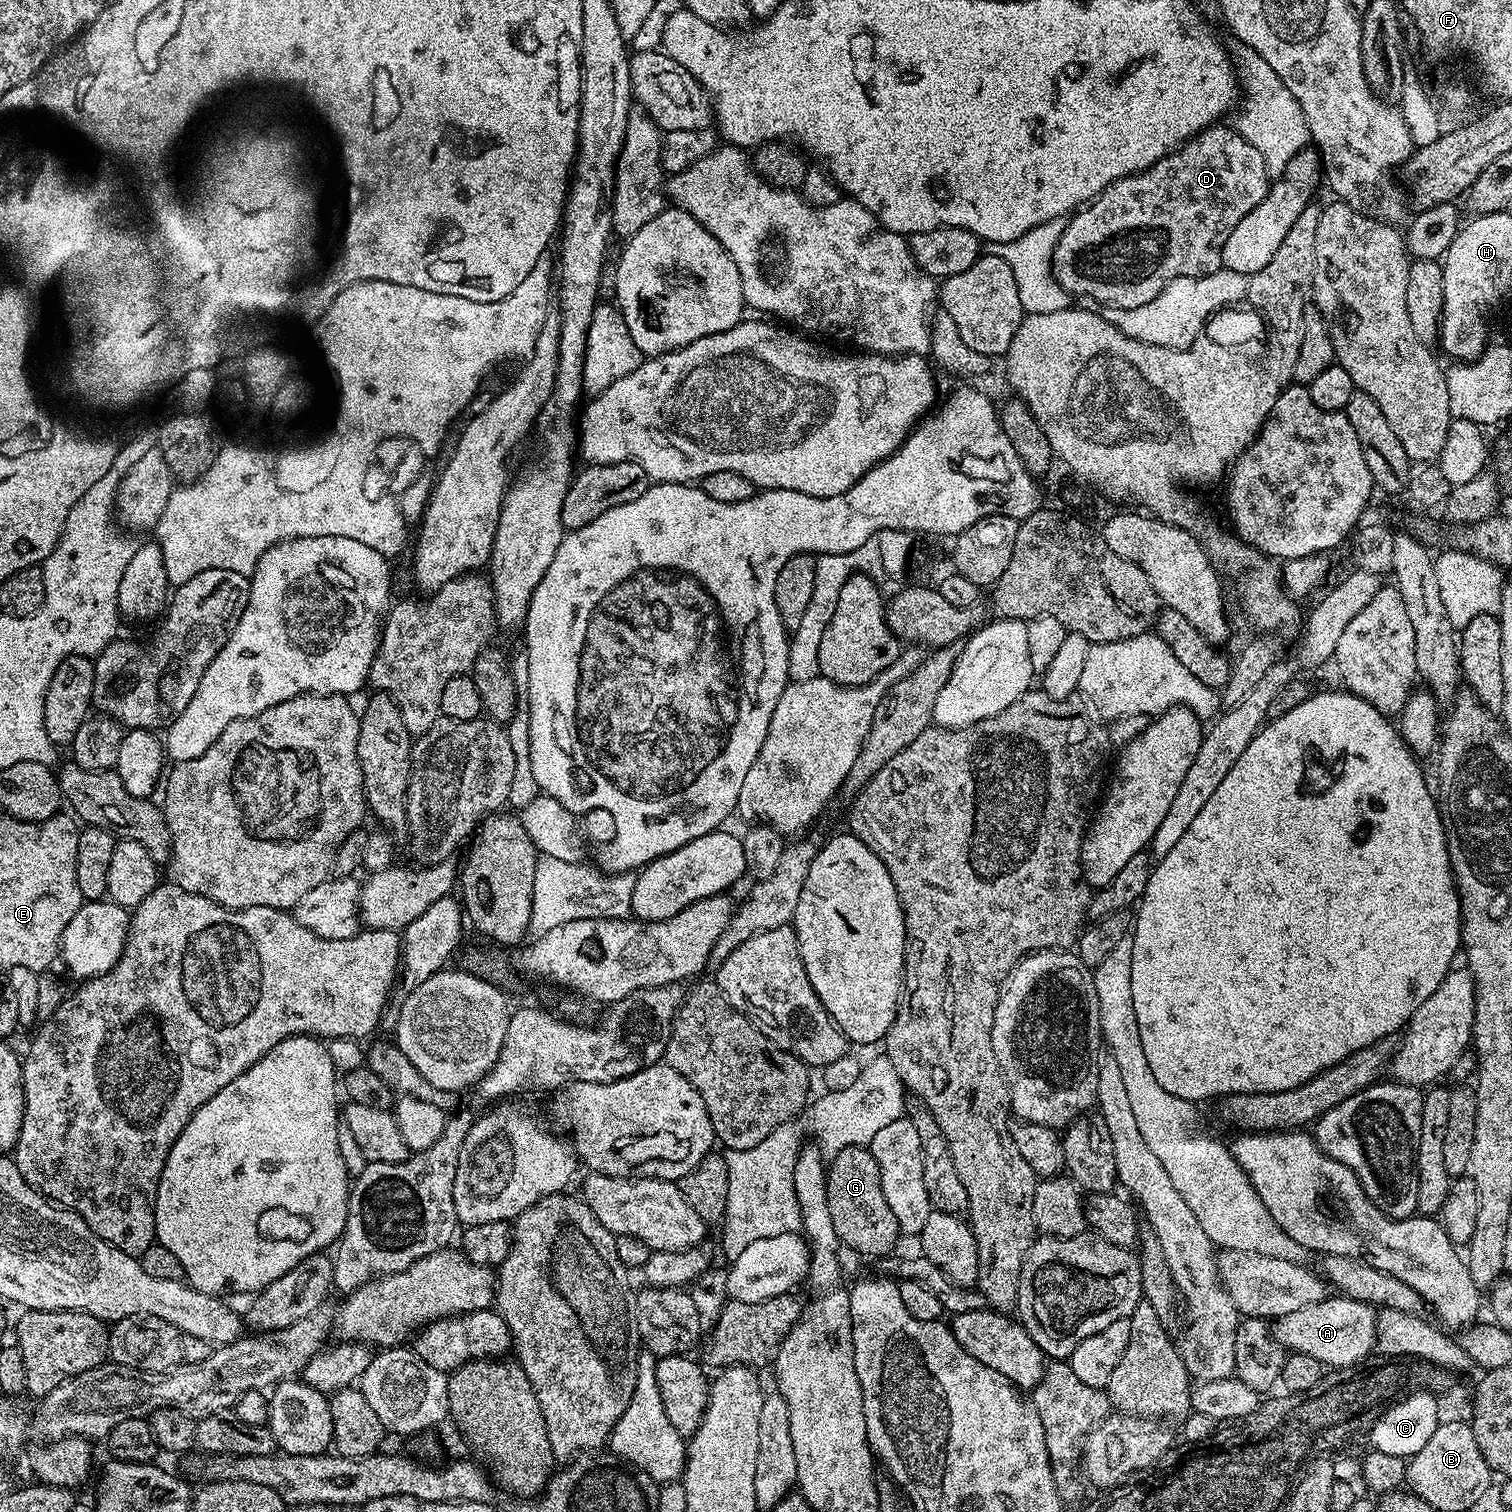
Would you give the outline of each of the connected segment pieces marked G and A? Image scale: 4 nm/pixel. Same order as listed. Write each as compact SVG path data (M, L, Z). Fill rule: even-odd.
M855 1144L846 1146L846 1150L838 1150L838 1154L831 1157L826 1164L826 1198L830 1202L830 1218L834 1221L834 1234L838 1234L841 1245L860 1256L880 1256L888 1258L893 1255L896 1243L902 1240L902 1233L898 1226L898 1218L886 1206L886 1194L882 1194L882 1178L878 1174L878 1162L874 1162L871 1151L867 1147Z
M1332 1294L1314 1306L1302 1306L1294 1314L1279 1317L1274 1324L1274 1335L1289 1353L1310 1354L1310 1358L1318 1358L1332 1370L1350 1368L1369 1359L1377 1347L1378 1312L1361 1300Z

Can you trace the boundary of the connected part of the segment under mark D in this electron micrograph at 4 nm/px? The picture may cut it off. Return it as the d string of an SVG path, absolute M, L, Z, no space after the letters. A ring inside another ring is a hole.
M1220 127L1204 129L1169 156L1154 162L1147 172L1115 180L1087 207L1077 211L1065 223L1052 255L1052 274L1056 282L1073 297L1088 295L1100 304L1109 304L1112 310L1119 310L1154 302L1164 285L1174 278L1198 278L1220 269L1222 246L1226 246L1230 230L1268 196L1270 187L1262 154L1258 154L1235 127Z

